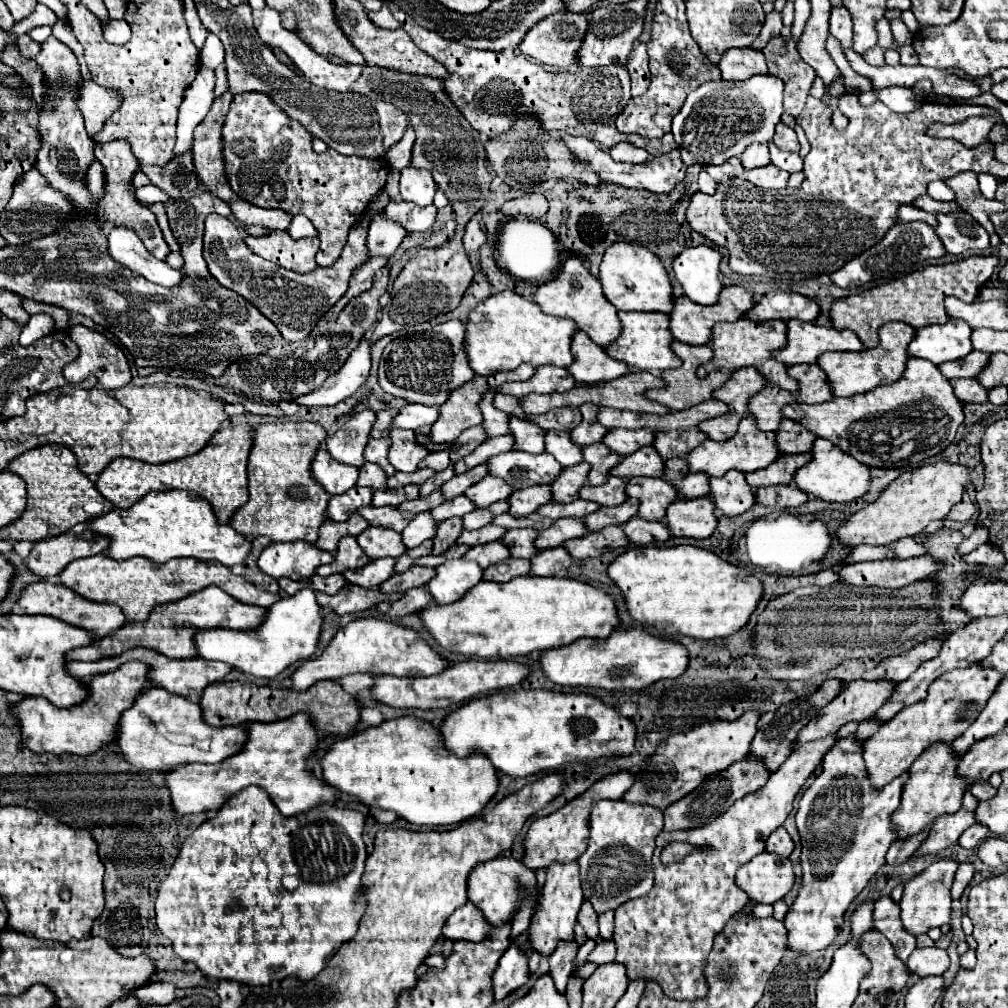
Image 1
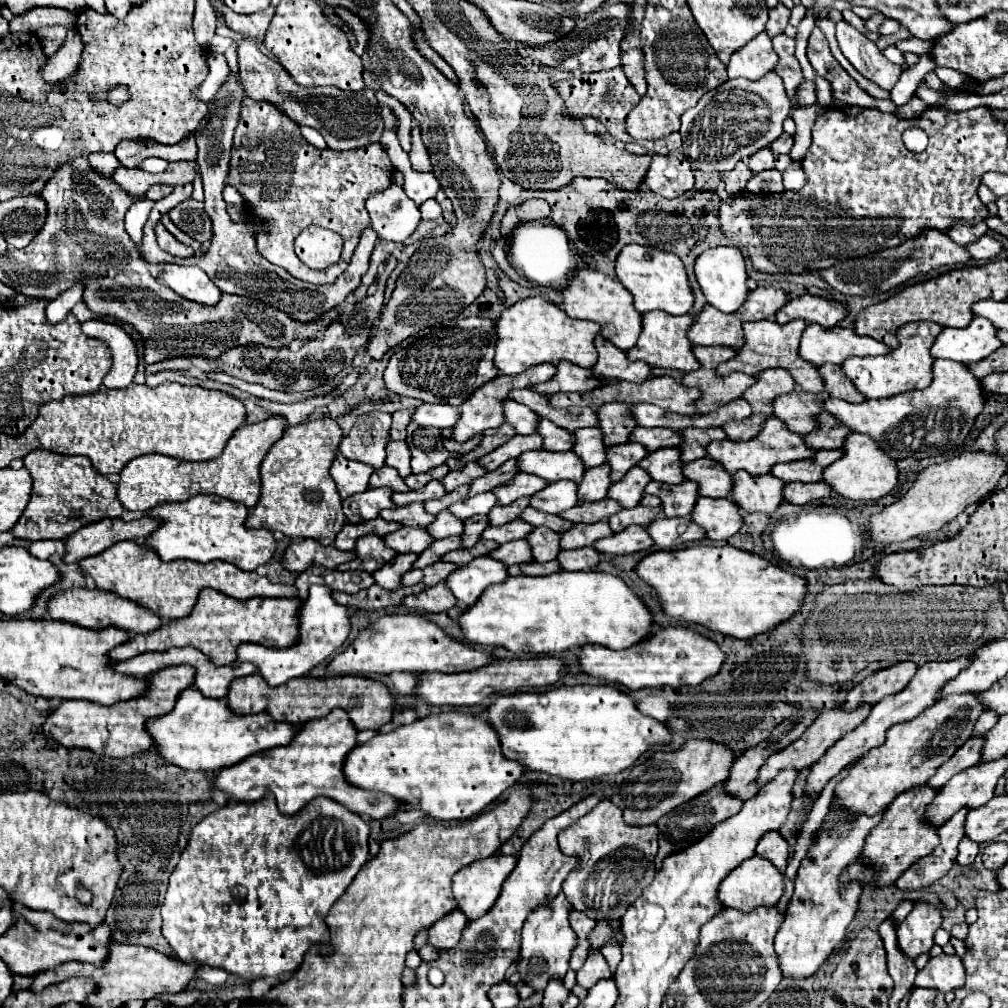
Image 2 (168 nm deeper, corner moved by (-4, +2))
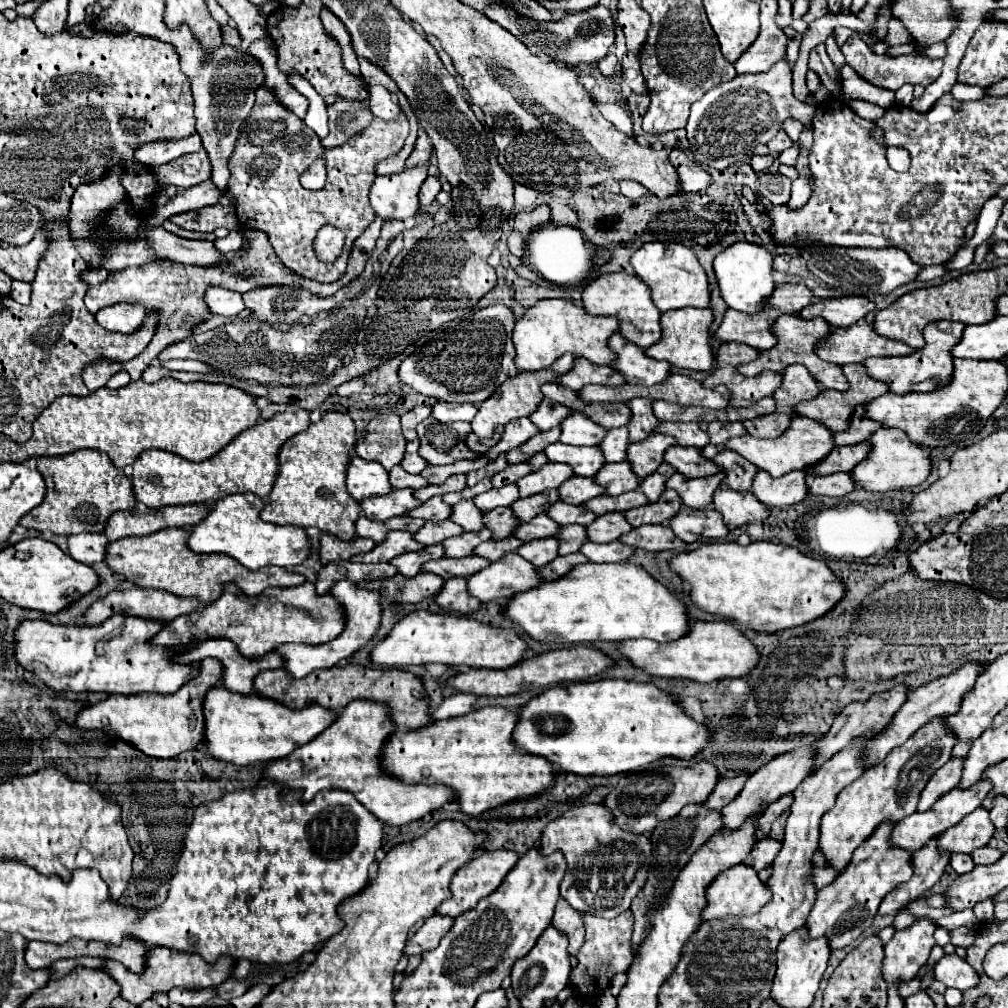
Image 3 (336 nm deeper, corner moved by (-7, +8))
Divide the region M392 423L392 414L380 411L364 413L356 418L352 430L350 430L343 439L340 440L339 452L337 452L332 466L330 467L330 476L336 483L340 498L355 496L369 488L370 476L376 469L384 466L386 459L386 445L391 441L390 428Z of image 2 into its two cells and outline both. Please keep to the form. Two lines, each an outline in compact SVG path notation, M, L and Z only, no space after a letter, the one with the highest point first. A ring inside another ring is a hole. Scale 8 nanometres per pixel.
M380 411L356 418L352 430L340 440L339 453L346 459L380 469L386 459L386 445L391 441L392 414Z
M339 452L329 470L332 480L336 483L338 494L343 499L366 491L366 488L369 488L370 476L374 471L374 468L365 463L346 459Z

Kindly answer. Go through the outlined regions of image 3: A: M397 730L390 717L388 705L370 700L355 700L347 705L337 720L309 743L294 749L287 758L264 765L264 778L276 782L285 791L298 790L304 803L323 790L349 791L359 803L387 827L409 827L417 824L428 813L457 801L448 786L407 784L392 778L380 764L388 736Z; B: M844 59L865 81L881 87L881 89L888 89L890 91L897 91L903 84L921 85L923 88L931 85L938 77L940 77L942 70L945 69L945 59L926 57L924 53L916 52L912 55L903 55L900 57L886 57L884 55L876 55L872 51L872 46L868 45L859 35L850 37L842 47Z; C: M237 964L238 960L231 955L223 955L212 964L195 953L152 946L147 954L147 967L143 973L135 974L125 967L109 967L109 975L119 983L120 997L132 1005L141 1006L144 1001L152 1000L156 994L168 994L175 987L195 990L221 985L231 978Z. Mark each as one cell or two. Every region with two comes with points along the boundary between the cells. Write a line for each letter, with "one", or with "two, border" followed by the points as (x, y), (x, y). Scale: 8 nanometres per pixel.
A: one
B: one
C: one

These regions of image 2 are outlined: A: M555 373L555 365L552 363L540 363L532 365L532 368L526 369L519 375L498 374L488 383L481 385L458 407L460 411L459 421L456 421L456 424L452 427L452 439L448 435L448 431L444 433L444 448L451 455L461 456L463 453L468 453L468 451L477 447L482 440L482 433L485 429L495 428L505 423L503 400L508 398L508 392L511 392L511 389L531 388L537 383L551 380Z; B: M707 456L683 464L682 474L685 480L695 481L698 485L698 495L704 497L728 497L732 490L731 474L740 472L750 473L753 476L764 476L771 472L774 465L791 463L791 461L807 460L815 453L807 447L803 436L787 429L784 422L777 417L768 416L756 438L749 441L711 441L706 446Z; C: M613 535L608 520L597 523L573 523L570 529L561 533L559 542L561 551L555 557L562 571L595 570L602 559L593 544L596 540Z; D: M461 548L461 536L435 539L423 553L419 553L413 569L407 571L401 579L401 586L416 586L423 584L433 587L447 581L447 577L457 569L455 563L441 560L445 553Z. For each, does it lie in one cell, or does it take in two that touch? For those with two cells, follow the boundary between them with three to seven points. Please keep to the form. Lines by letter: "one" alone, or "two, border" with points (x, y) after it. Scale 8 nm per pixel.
A: two, border (481, 434), (475, 434), (464, 442), (452, 439)
B: two, border (707, 456), (716, 460), (730, 474)
C: two, border (592, 546), (588, 545), (561, 550)
D: two, border (440, 560), (438, 559), (423, 567), (413, 568)

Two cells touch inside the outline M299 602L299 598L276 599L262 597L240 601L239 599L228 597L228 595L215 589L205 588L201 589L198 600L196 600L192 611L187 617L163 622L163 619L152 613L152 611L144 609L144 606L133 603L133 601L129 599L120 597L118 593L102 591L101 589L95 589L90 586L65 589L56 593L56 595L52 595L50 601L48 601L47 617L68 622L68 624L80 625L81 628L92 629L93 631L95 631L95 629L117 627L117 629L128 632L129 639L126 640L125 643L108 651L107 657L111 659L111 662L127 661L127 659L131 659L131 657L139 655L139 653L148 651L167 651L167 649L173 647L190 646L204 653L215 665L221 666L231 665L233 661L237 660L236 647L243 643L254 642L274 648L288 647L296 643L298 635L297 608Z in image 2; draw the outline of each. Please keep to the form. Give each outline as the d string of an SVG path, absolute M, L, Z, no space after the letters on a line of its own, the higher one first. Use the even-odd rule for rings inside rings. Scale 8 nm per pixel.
M92 586L65 589L52 595L48 601L47 612L47 617L51 619L80 625L81 628L92 629L93 631L117 627L117 629L128 632L129 638L152 632L163 625L163 619L152 611L144 609L144 606L124 599L113 591L102 591Z
M212 588L201 589L198 600L187 617L163 622L161 627L152 632L131 637L125 643L110 649L107 657L111 662L122 662L139 653L190 646L204 653L215 665L231 665L237 660L237 645L254 642L266 647L283 648L296 643L299 602L299 598L262 597L240 601Z

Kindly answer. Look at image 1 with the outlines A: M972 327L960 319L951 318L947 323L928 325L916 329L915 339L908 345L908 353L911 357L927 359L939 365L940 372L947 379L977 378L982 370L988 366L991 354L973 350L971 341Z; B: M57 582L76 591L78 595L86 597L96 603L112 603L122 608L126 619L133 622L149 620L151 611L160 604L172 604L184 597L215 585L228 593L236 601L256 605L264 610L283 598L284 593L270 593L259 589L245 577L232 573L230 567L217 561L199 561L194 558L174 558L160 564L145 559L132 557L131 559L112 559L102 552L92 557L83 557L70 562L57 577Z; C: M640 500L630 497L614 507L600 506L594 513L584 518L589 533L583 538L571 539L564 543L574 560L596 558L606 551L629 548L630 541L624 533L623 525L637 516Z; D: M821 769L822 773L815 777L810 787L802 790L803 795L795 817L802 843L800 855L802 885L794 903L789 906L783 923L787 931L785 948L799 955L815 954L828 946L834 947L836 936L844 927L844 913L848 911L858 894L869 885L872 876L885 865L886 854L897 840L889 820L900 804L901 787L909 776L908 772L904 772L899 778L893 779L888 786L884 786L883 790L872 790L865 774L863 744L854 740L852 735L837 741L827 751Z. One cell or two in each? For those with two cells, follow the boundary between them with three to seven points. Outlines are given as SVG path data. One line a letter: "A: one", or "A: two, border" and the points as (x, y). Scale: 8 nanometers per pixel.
A: two, border (972, 349), (966, 356), (958, 360), (948, 360), (939, 365)
B: one
C: two, border (622, 526), (619, 524), (608, 525), (601, 530), (589, 532)
D: one

